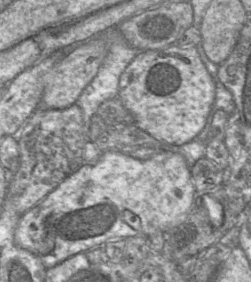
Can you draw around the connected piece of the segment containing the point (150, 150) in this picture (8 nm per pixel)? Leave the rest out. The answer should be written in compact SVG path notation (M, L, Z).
M118 97L103 102L92 116L89 141L101 152L119 152L139 160L147 160L162 152L177 150L179 147L161 142L141 130Z

